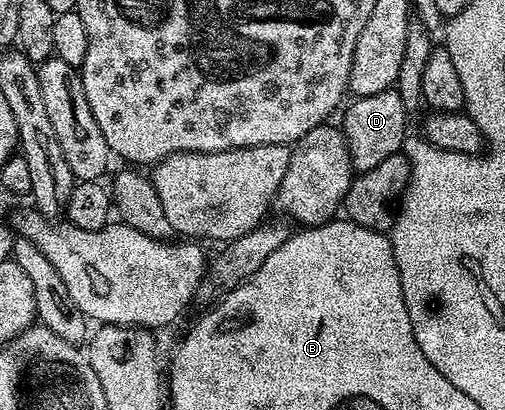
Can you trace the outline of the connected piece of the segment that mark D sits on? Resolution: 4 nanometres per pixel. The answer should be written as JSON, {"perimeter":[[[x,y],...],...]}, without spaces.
{"perimeter":[[[394,87],[386,88],[381,94],[369,94],[352,101],[351,105],[346,105],[347,113],[341,121],[343,137],[347,143],[352,169],[356,173],[368,172],[404,147],[403,135],[407,132],[409,113]]]}

